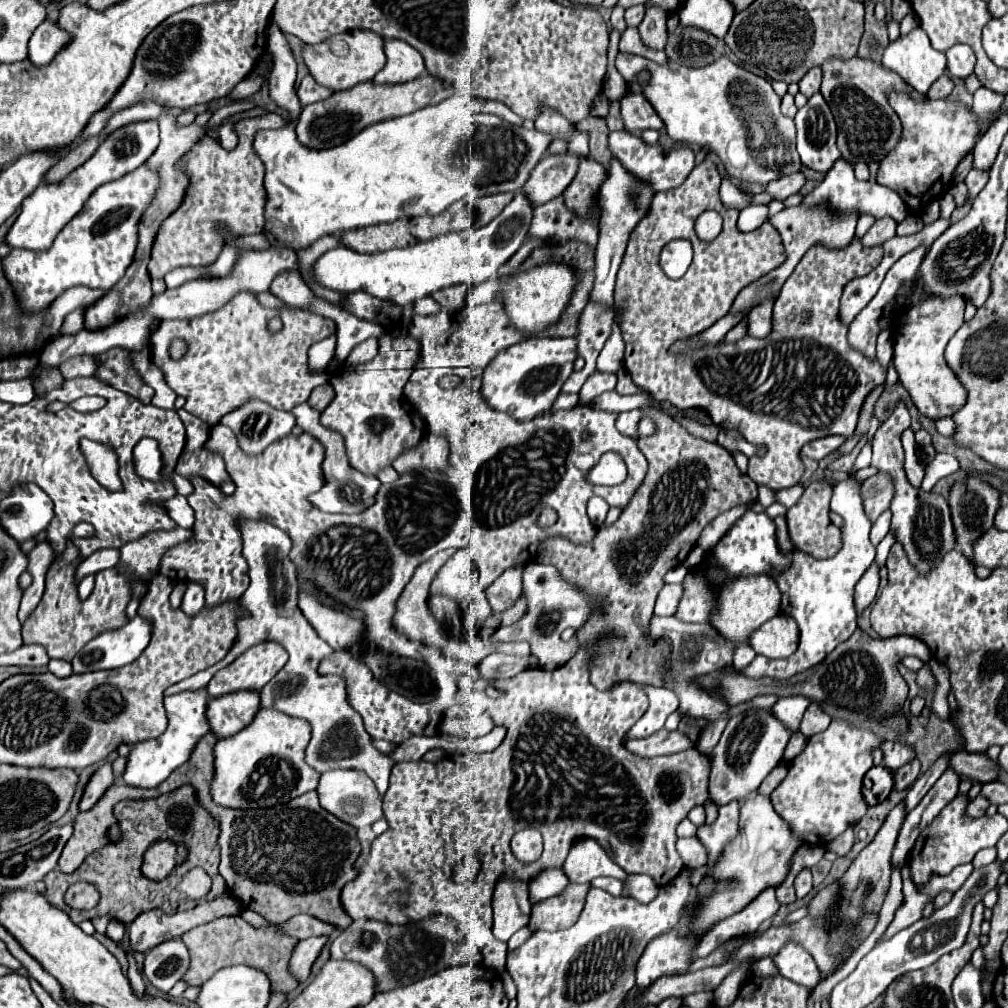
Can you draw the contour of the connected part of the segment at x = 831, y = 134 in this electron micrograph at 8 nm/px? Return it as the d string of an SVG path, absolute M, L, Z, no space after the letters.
M820 92L814 94L804 108L798 110L794 122L802 164L818 172L828 172L840 158L840 152L836 148L834 116Z

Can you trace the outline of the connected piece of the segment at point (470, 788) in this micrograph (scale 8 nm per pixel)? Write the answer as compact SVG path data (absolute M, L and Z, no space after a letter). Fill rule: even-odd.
M582 652L556 670L528 668L524 676L496 682L496 688L500 696L484 696L484 704L492 720L508 730L504 742L492 752L452 754L432 764L424 760L396 764L384 794L384 818L390 828L372 842L368 860L358 876L342 888L340 900L352 920L366 918L402 926L412 924L412 920L446 914L456 922L458 932L474 940L484 956L484 964L502 972L506 966L506 944L498 944L492 936L492 896L498 880L508 876L528 884L544 870L562 868L574 838L594 838L622 870L648 874L658 886L668 884L684 868L674 848L676 826L694 806L704 804L708 798L710 760L696 748L660 758L630 754L620 742L626 730L646 712L648 698L630 682L620 682L610 692L596 690L588 680ZM524 828L536 828L544 838L544 852L532 864L518 862L510 852L512 834ZM466 856L480 860L480 874L474 882L454 882L454 866Z

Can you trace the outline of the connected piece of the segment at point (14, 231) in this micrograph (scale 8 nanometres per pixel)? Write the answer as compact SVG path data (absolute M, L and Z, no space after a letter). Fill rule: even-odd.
M134 122L128 124L114 134L110 134L94 152L90 160L86 160L80 168L70 172L62 182L58 184L40 184L24 202L22 212L12 224L12 228L6 234L6 244L10 248L24 248L24 250L48 250L54 242L56 234L70 222L72 216L76 216L88 196L106 182L118 180L124 174L136 170L140 164L146 162L146 158L156 150L158 146L158 122Z

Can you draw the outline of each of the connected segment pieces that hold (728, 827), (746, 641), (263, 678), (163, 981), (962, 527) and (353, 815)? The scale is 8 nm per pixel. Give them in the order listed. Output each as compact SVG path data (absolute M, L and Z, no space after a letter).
M732 800L718 808L718 818L712 824L702 824L696 830L696 838L708 852L708 868L714 868L718 858L722 856L728 842L736 838L738 832L738 802Z
M746 576L744 580L724 580L720 584L720 612L716 612L716 628L734 644L733 666L742 670L750 664L756 652L750 646L752 632L780 610L780 590L770 576Z
M264 642L246 650L228 668L220 670L212 684L208 684L208 694L212 698L226 696L238 690L262 690L276 672L286 664L288 654L276 642Z
M172 938L146 952L142 974L154 988L168 992L180 980L186 968L188 950L184 948L184 942L180 938Z
M968 478L962 484L956 484L950 492L952 522L956 524L956 538L962 546L962 552L968 554L972 562L970 542L986 532L992 526L1000 492L982 484L978 478Z
M330 770L320 776L320 784L316 788L320 806L334 814L338 820L354 826L368 828L376 820L382 818L382 796L376 792L374 782L360 770Z

